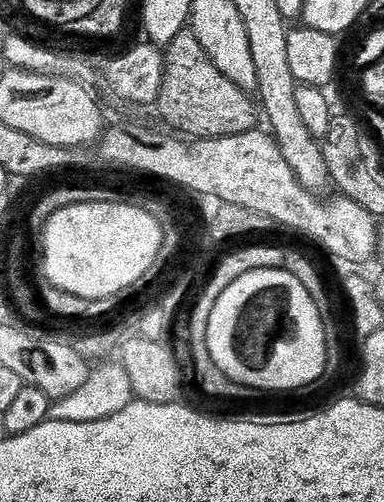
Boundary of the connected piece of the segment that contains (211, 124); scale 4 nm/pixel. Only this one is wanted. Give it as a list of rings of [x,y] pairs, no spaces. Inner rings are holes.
[[[193,31],[176,35],[176,39],[165,47],[164,56],[166,74],[156,110],[174,128],[171,130],[190,139],[209,139],[249,133],[257,126],[254,124],[258,117],[260,121],[260,109],[255,98],[236,87],[228,75],[218,70],[216,63],[208,59],[204,47],[200,47],[200,39],[196,39]]]

